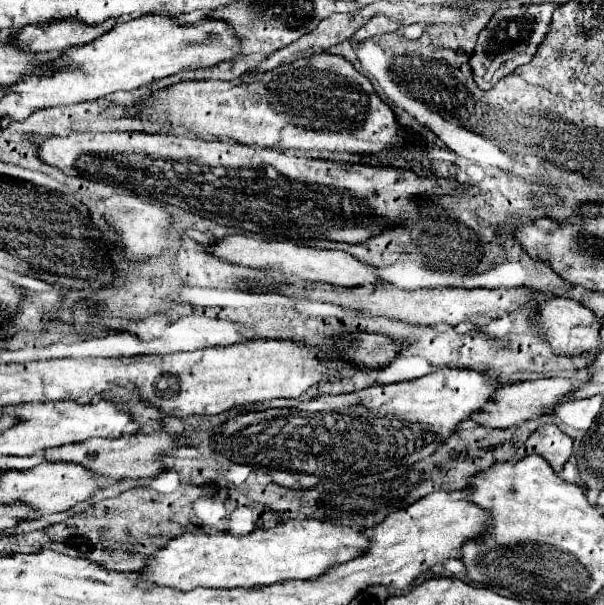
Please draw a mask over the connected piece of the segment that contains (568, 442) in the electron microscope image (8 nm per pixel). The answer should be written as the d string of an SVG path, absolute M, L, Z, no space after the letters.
M556 424L536 428L518 448L516 458L524 458L528 454L540 454L554 472L560 472L572 454L572 438L566 436Z

